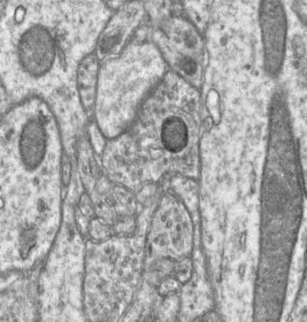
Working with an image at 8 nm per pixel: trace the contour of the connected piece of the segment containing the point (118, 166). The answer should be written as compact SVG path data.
M168 69L153 91L142 102L133 124L113 139L107 139L100 157L104 173L112 184L120 184L138 192L147 183L160 183L164 176L179 173L186 177L200 178L200 138L201 138L201 93L178 73Z

